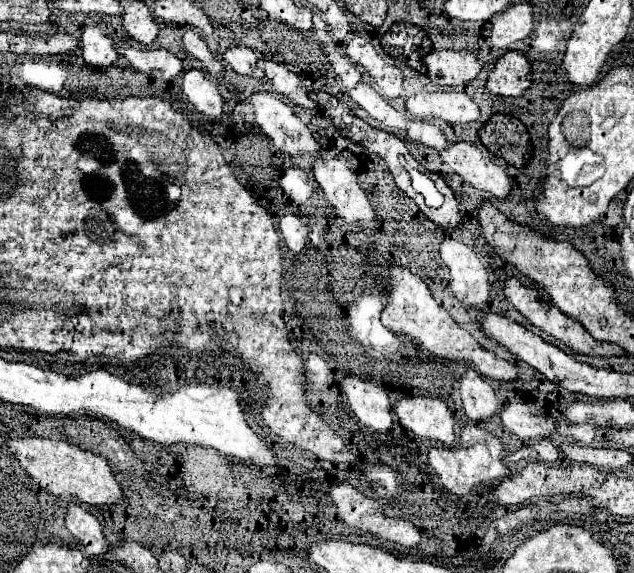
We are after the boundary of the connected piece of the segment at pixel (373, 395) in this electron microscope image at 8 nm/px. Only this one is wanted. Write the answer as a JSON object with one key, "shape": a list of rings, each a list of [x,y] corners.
{"shape":[[[346,377],[342,381],[342,389],[348,397],[350,409],[360,419],[360,423],[380,433],[388,433],[392,429],[392,405],[382,385],[374,385],[358,377]]]}

